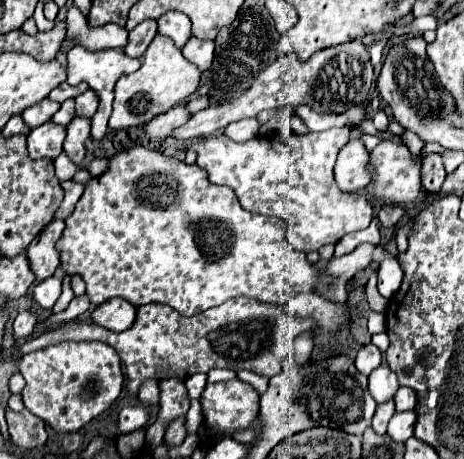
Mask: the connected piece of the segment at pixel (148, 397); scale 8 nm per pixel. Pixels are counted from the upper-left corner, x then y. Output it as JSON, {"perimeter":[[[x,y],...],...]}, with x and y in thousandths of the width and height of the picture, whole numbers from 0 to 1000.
{"perimeter":[[[315,830],[306,843],[302,843],[302,856],[297,856],[297,869],[319,882],[319,887],[341,887],[345,878],[345,843],[336,830]]]}

